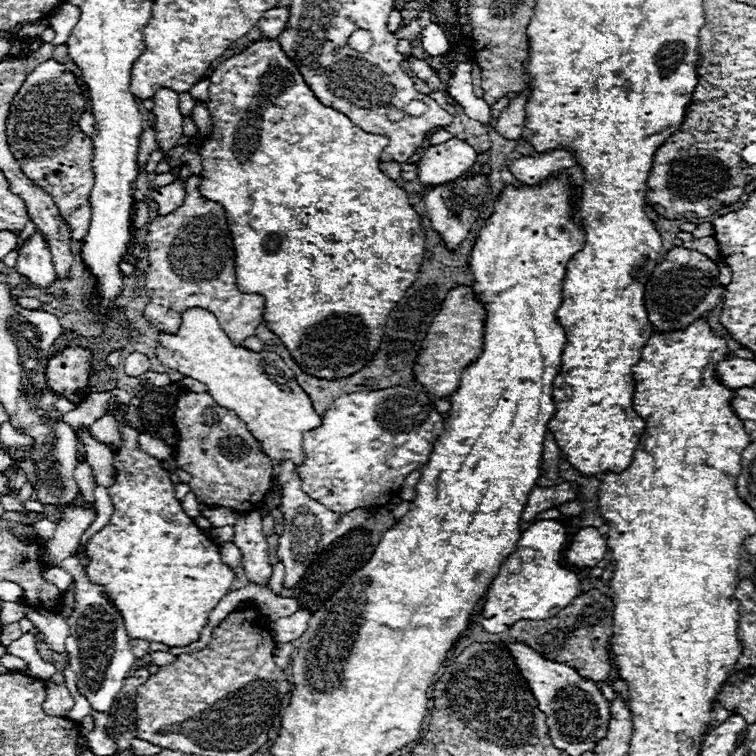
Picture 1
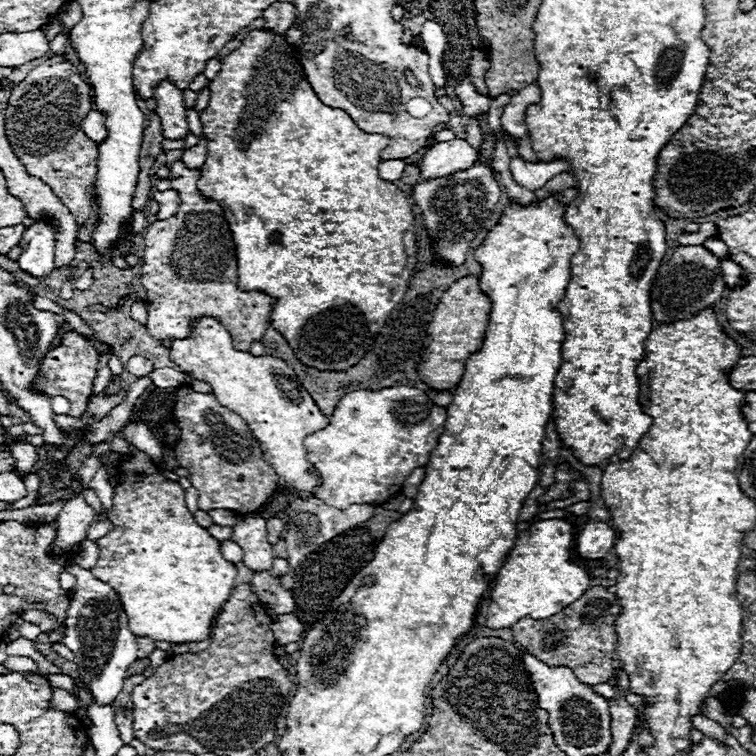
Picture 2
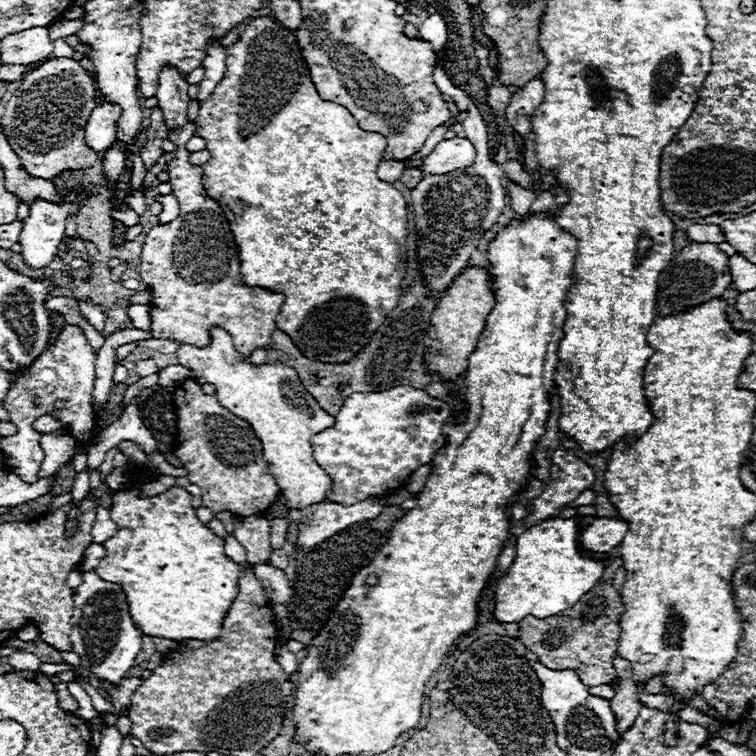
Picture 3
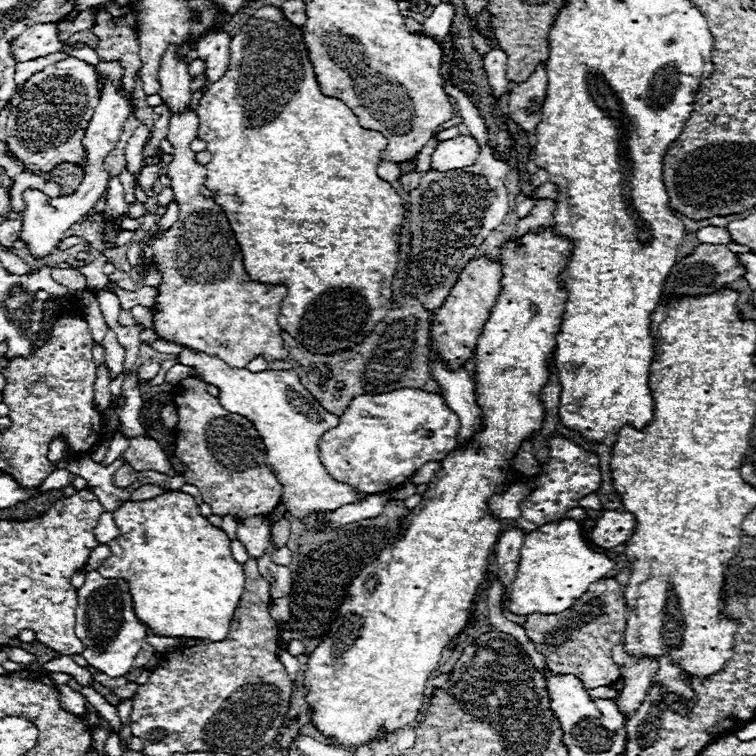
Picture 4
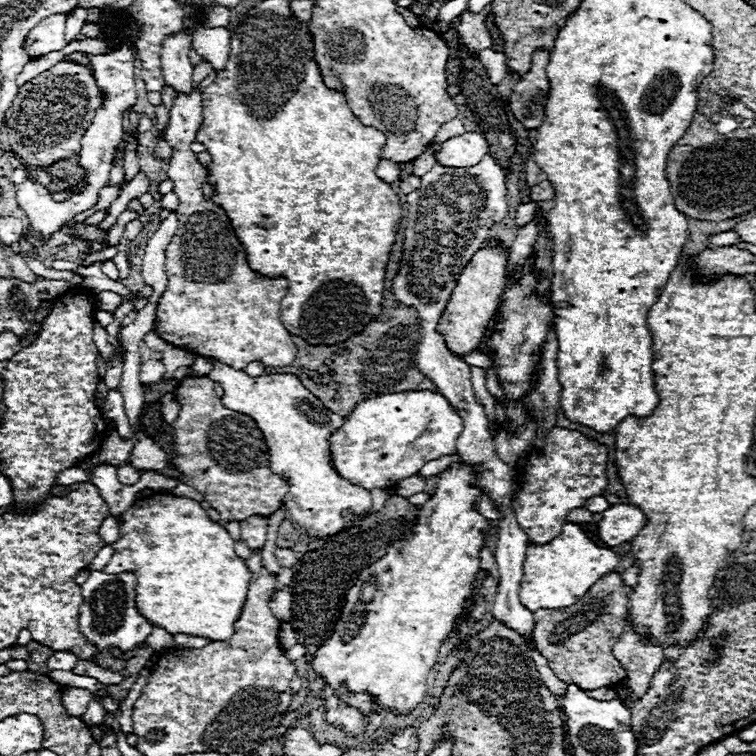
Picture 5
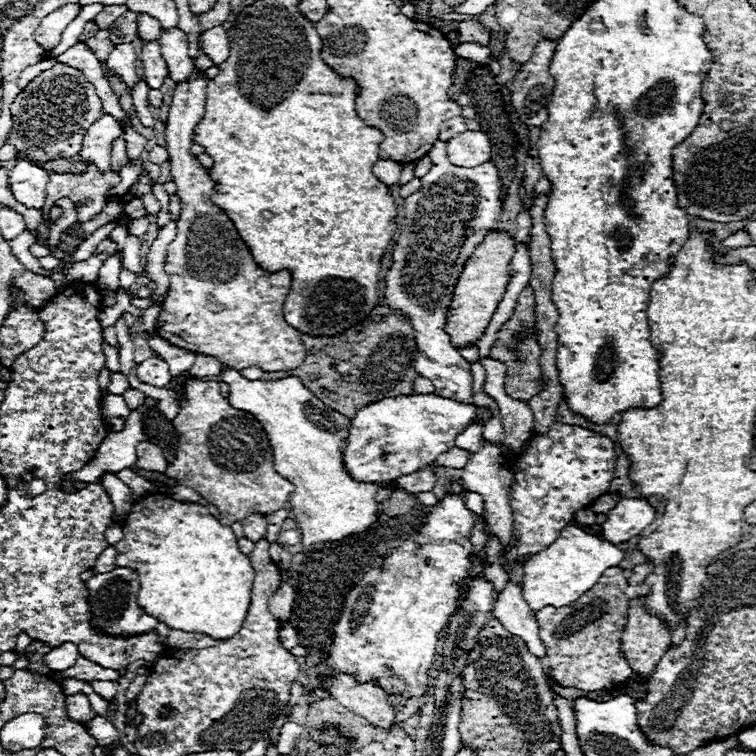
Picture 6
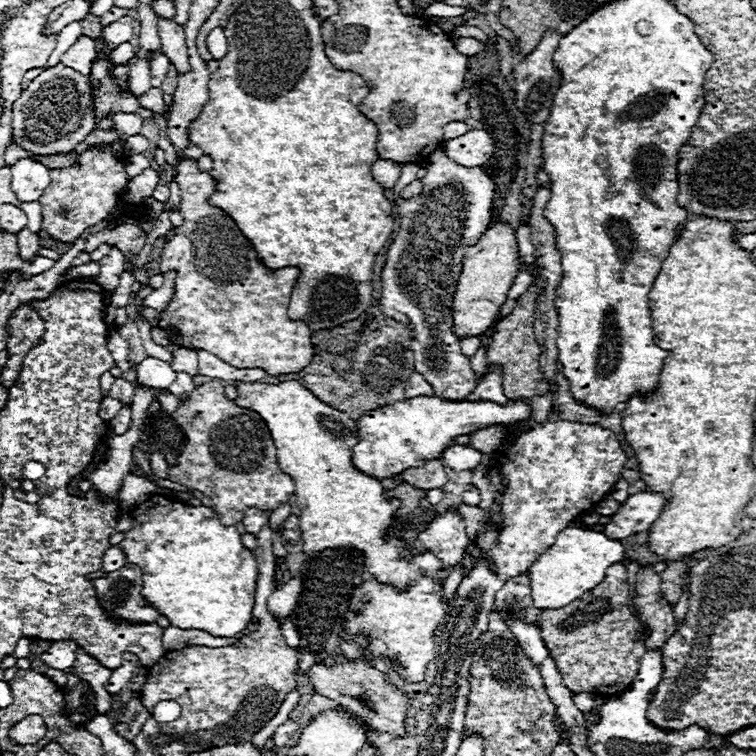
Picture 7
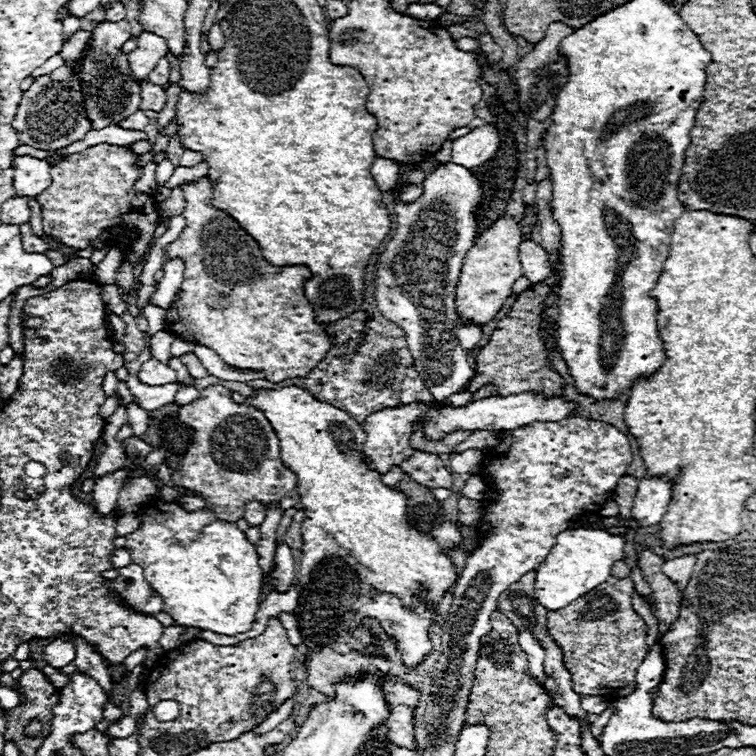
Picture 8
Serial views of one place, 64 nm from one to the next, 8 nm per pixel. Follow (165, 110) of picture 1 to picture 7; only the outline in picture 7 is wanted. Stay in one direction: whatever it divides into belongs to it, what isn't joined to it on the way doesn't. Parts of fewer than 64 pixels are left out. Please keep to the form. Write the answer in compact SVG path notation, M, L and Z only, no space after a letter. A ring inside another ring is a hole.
M158 18L158 34L162 40L162 54L170 58L170 62L178 68L178 74L188 70L188 52L184 42L184 28L176 20Z

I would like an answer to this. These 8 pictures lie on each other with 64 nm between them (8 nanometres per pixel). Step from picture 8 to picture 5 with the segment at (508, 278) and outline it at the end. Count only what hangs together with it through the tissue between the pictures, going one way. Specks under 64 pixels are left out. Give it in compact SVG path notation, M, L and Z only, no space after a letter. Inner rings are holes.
M486 242L464 266L438 326L440 334L444 334L444 340L448 340L448 348L452 350L452 354L464 356L476 350L476 346L480 344L486 332L486 324L492 320L500 304L500 294L506 290L506 264L508 250L498 242Z

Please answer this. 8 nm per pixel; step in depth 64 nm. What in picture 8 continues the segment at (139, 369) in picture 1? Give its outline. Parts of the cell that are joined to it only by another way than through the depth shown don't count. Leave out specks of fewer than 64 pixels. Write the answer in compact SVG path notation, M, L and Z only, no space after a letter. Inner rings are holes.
M150 358L148 362L142 364L142 368L138 372L138 378L140 378L142 384L162 386L162 384L168 384L168 382L176 382L176 370L172 370L170 366Z

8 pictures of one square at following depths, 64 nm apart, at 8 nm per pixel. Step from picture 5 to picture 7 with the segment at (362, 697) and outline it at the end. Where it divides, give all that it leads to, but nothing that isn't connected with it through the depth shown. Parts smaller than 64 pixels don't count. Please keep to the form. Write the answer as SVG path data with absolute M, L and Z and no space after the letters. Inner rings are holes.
M348 660L348 662L334 662L332 666L324 664L324 662L316 662L312 664L310 672L308 672L308 678L310 678L310 684L314 686L314 690L330 700L336 700L340 706L348 708L350 712L358 714L360 718L364 718L368 722L370 728L374 730L380 730L380 732L388 732L392 734L392 738L400 738L400 736L406 736L406 728L404 728L404 718L406 718L406 712L410 708L410 698L396 686L392 686L388 682L388 676L380 670L376 670L372 664L368 662L362 662L362 660ZM366 694L370 704L376 708L370 710L370 708L362 708L360 706L360 696Z

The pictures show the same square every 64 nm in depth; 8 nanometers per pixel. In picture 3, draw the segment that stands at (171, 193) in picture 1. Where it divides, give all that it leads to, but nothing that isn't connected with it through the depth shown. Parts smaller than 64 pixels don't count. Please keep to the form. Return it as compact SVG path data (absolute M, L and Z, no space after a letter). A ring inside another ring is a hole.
M168 194L168 196L156 196L156 200L162 204L162 214L158 216L158 222L160 224L168 224L168 222L172 222L172 220L176 220L178 218L178 214L180 214L180 208L178 208L178 202L176 202L176 198L172 196L172 194Z

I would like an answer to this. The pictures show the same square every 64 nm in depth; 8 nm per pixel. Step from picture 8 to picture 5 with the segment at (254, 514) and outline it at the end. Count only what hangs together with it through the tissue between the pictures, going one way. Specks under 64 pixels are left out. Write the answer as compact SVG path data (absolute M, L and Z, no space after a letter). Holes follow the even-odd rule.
M250 516L240 522L242 526L242 540L252 548L262 548L266 542L266 518L264 516Z

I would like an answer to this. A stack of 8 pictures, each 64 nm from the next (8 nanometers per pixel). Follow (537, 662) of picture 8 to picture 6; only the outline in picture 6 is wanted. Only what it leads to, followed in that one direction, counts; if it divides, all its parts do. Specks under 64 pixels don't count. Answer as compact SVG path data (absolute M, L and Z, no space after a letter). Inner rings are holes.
M514 566L510 570L510 578L512 578L510 584L496 598L492 614L504 624L504 628L508 632L512 632L514 636L520 636L524 640L524 644L528 646L528 652L532 656L544 658L546 648L544 648L544 642L540 640L540 634L538 634L538 622L536 622L532 610L528 608L528 604L524 602L522 590L520 590L522 568Z

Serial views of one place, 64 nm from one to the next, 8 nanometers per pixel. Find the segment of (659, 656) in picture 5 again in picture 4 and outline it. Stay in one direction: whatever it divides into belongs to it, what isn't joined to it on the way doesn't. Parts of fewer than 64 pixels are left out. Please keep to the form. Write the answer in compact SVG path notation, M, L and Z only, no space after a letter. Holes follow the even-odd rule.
M622 642L616 644L616 648L612 650L612 658L622 670L622 684L624 684L616 702L620 710L626 712L626 718L630 718L630 714L636 710L636 706L640 706L646 692L650 690L652 676L660 668L660 662L656 658L626 654Z

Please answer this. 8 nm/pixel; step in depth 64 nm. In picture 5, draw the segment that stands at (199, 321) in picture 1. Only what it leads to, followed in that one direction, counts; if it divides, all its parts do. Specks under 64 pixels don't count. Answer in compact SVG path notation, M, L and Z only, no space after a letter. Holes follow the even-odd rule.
M216 362L208 378L224 388L222 402L228 404L228 408L248 414L264 432L270 448L272 472L280 474L280 478L284 478L290 486L290 492L284 498L290 520L302 526L310 538L336 536L346 530L354 520L344 520L344 510L352 510L358 518L366 516L372 508L370 490L344 480L336 472L330 456L330 436L344 424L344 418L324 408L294 374L250 378L242 370Z

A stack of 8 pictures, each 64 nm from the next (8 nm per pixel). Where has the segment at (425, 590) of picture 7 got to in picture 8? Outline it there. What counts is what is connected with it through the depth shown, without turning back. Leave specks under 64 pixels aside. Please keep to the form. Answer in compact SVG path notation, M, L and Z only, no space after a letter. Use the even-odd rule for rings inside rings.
M376 592L374 596L374 602L372 604L364 604L362 608L356 610L356 614L360 618L376 618L380 620L384 632L388 636L394 636L396 642L398 642L398 650L402 652L402 662L408 664L408 666L416 666L424 660L424 656L432 650L432 642L428 638L428 626L434 622L434 614L412 614L412 612L406 612L400 604L400 600L396 600L396 596L392 594L380 594Z

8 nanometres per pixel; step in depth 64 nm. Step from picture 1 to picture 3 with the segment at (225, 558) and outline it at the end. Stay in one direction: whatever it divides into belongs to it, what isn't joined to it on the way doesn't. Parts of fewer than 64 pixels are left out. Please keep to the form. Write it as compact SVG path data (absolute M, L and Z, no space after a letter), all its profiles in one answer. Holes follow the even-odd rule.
M228 536L226 538L226 544L224 544L224 550L226 550L226 556L230 556L234 562L242 564L246 560L246 550L234 540L234 536Z

